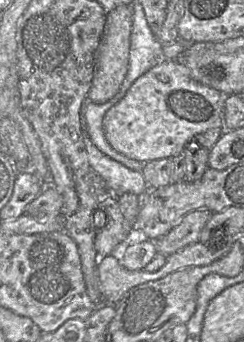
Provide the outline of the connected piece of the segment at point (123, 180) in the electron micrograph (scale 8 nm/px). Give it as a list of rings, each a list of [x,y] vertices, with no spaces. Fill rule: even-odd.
[[[86,97],[80,109],[80,116],[83,142],[91,168],[102,179],[108,191],[116,197],[123,193],[133,193],[142,197],[149,190],[142,173],[129,169],[111,159],[102,153],[90,140],[84,123],[84,114],[88,102],[89,99]]]

